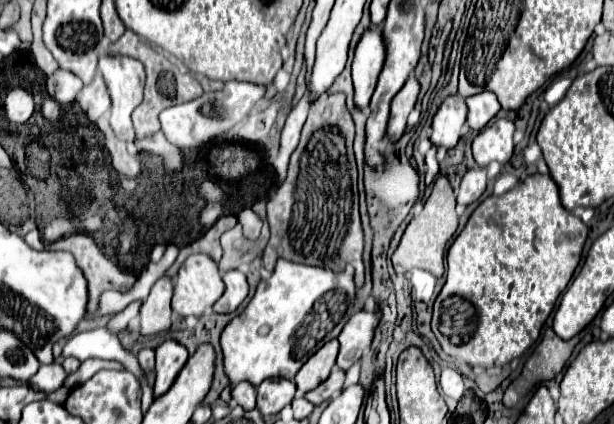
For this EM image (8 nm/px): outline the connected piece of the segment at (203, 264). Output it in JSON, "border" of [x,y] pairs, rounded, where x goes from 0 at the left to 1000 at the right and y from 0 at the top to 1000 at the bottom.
{"border":[[[309,601],[283,663],[280,733],[293,748],[326,748],[365,691],[352,620],[339,601]]]}

